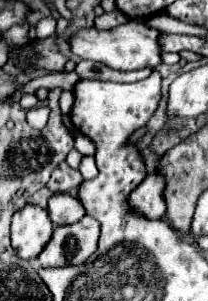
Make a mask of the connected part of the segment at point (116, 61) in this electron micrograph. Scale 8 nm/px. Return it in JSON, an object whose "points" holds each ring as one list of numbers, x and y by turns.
{"points":[[126,22,112,30,96,30,96,28,78,30,72,36,70,44,72,44,72,52,84,60,102,62,114,70,140,70,146,66,156,68,158,64,162,64,160,36,162,32,152,26,146,26,142,22]]}

